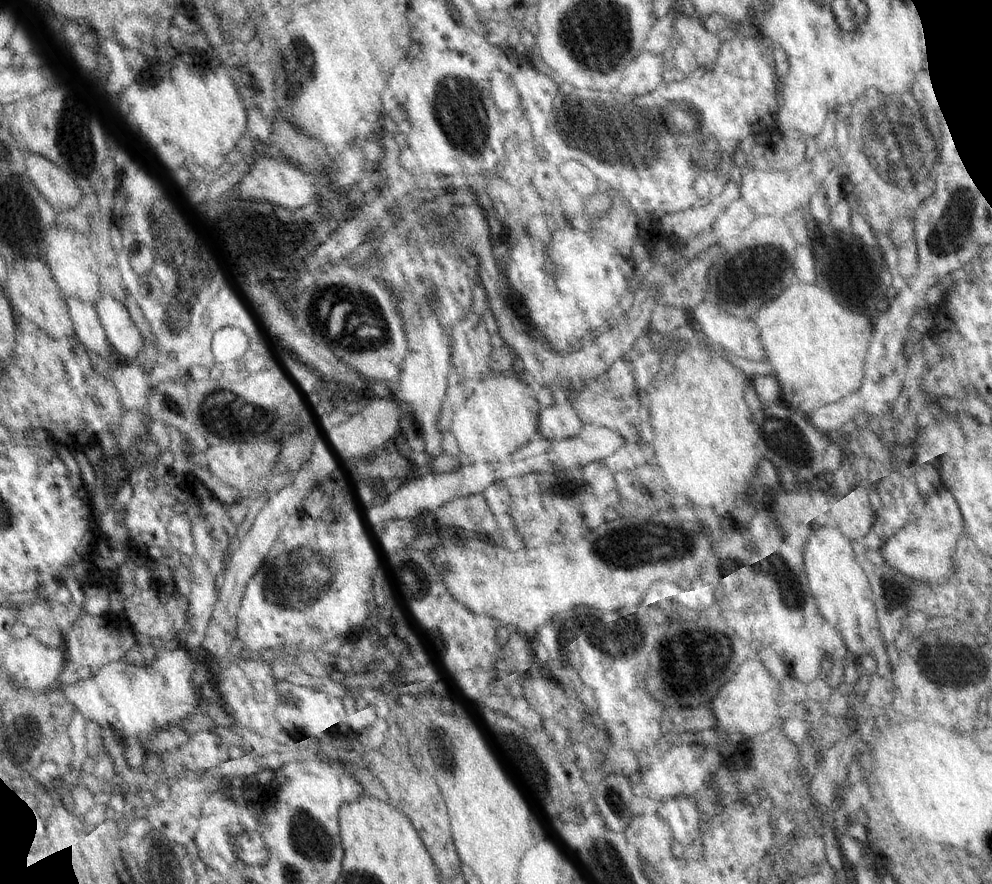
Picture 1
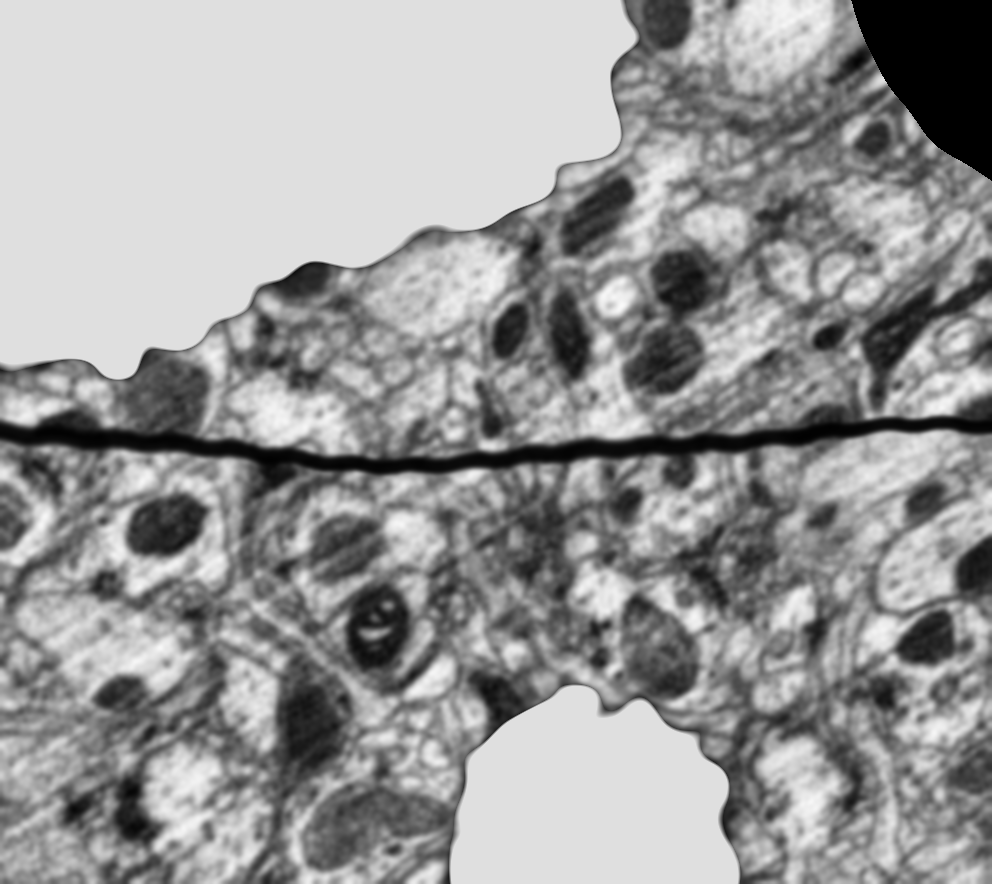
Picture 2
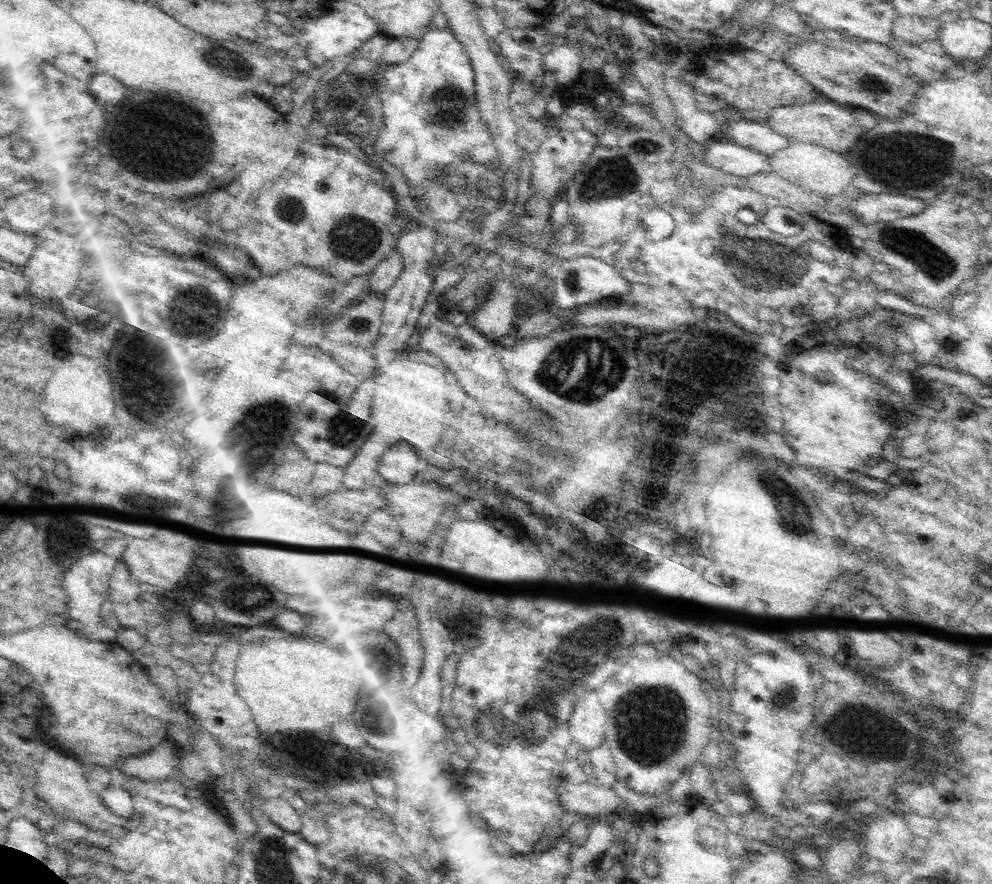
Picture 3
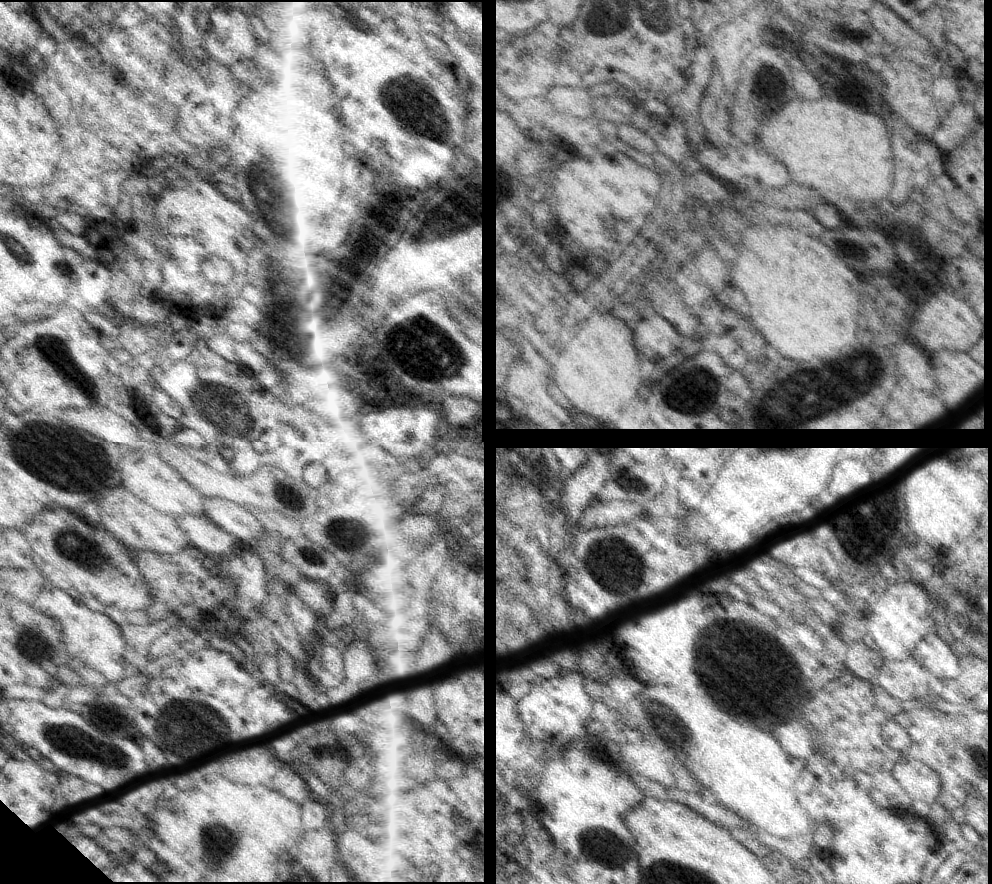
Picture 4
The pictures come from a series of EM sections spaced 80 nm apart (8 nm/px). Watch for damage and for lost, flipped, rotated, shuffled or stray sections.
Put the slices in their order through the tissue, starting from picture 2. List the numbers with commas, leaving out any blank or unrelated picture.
2, 1, 3, 4

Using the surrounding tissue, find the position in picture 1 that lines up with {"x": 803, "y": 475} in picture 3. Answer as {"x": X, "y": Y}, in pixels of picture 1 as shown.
{"x": 260, "y": 96}

